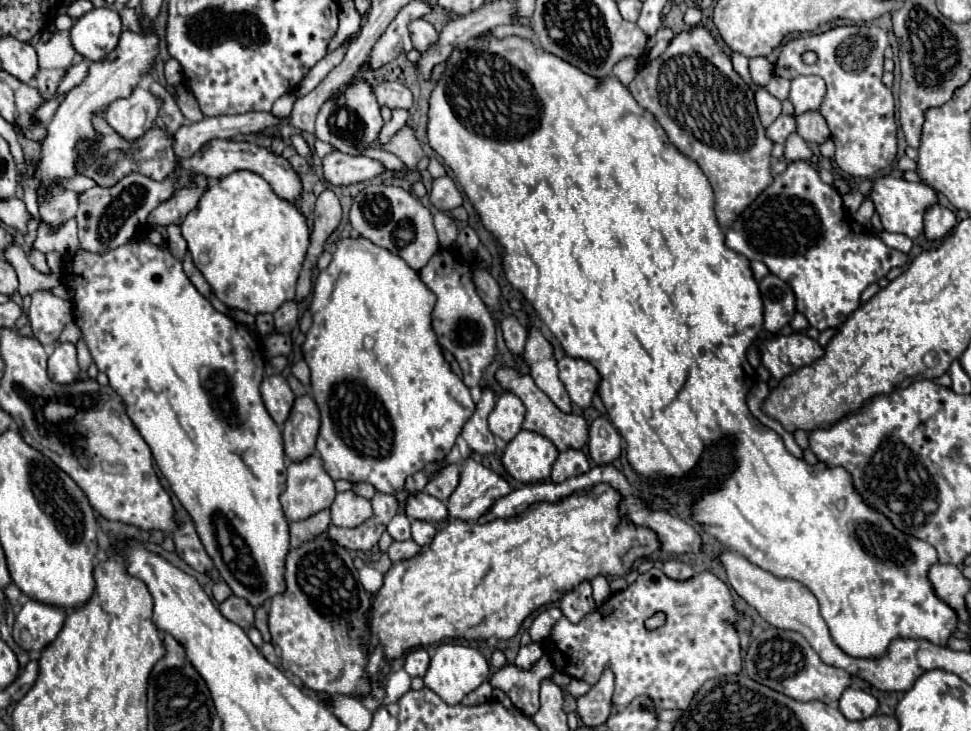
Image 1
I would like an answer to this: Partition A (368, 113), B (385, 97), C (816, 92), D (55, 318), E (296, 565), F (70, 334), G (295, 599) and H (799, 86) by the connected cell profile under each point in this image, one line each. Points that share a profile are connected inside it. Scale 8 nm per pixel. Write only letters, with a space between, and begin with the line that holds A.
A
B
C H
D
E G
F

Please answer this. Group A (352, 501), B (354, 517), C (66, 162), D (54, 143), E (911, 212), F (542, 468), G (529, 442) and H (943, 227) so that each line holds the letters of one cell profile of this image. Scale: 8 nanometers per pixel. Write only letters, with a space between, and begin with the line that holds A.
A B
C D
E
F G
H

